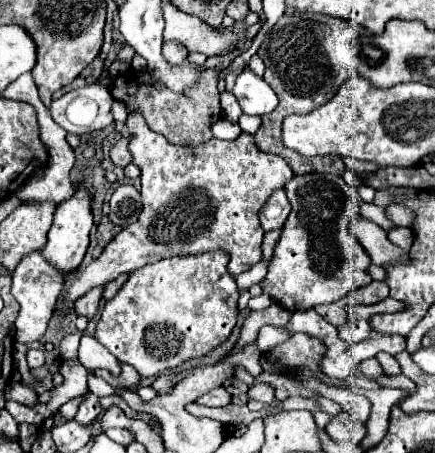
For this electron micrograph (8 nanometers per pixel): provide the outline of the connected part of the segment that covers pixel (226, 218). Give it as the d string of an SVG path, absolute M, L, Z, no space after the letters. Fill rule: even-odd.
M132 111L126 119L128 133L132 133L128 151L132 153L132 163L140 167L142 175L142 197L144 197L144 209L138 217L136 223L124 227L102 251L102 255L92 261L82 275L70 285L66 294L66 301L63 305L57 306L56 313L66 315L80 295L84 295L86 289L92 289L96 285L106 285L114 281L120 273L132 273L134 269L140 269L146 263L154 263L166 257L174 255L190 255L190 253L204 253L204 251L226 251L230 255L230 263L227 269L236 277L242 271L248 271L252 265L256 265L262 259L262 237L264 231L258 221L258 211L266 203L266 199L276 191L282 189L292 177L292 169L286 163L286 159L272 155L272 153L262 153L254 137L248 133L242 133L234 141L218 141L212 139L204 145L198 147L182 147L166 141L162 133L156 133L148 127L142 111Z

